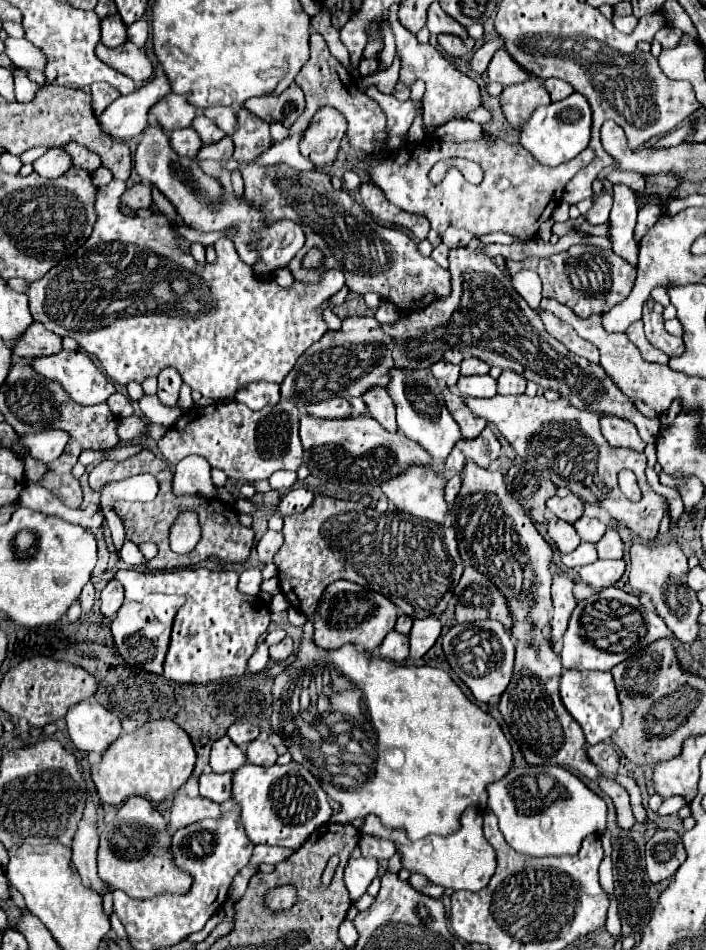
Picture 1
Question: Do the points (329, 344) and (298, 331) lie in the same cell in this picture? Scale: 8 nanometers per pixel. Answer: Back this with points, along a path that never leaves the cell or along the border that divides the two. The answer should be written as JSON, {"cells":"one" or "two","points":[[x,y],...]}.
{"cells":"two","points":[[280,384],[282,384],[286,375],[294,368],[297,360],[316,341],[319,341],[322,335],[326,334],[326,331],[329,331]]}

